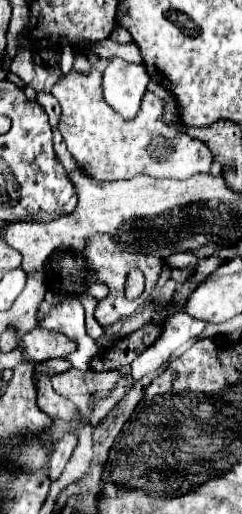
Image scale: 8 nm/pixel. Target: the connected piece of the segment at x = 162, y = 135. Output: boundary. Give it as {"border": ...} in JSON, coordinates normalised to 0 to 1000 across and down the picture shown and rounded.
{"border":[[[380,136],[364,148],[289,140],[248,152],[215,183],[256,206],[248,257],[289,296],[355,296],[355,339],[397,350],[496,350],[612,339],[636,346],[777,346],[793,339],[868,335],[868,288],[678,237],[678,195],[628,179],[587,191],[579,222],[545,237],[512,237],[421,195],[421,144]]]}

